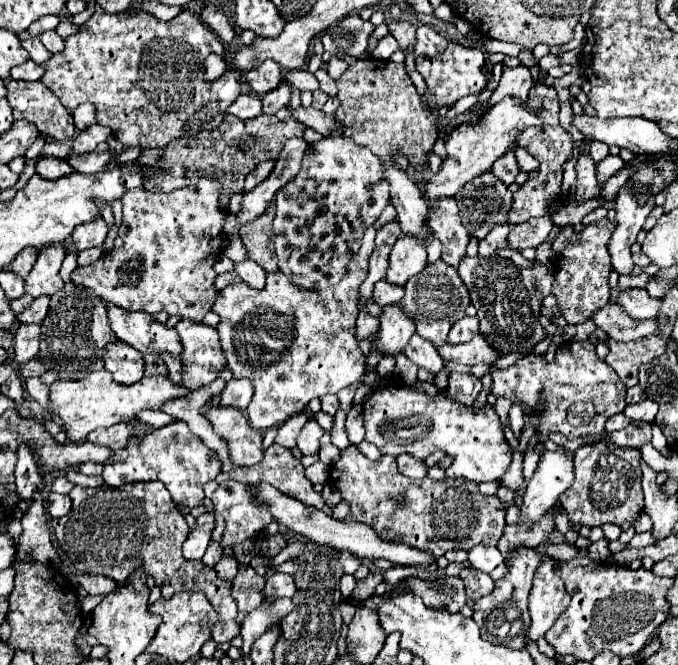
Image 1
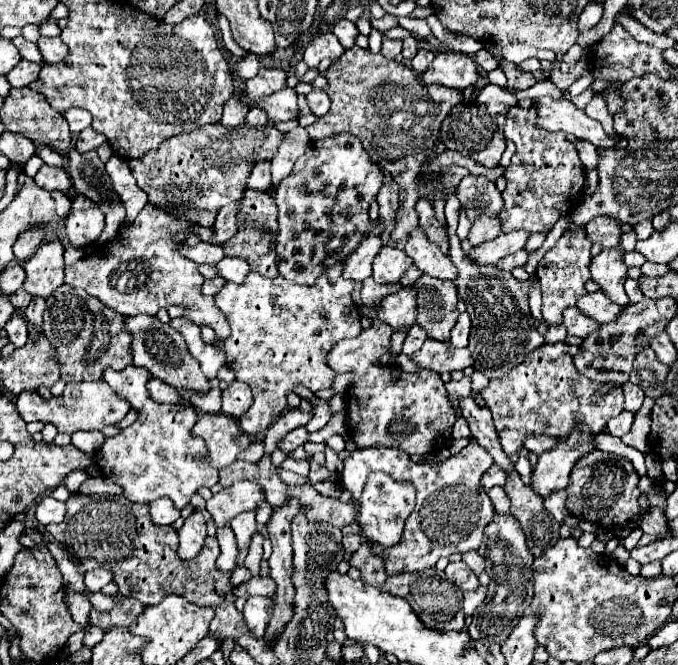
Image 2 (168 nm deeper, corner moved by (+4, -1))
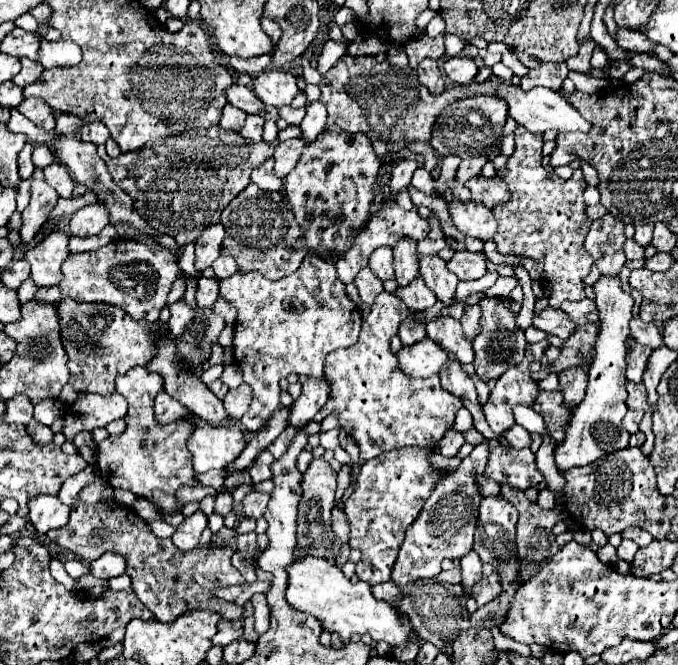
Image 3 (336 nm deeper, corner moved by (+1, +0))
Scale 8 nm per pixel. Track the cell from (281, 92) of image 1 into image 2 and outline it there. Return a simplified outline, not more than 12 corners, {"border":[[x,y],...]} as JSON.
{"border":[[257,105],[247,113],[247,125],[263,127],[269,123],[267,113]]}

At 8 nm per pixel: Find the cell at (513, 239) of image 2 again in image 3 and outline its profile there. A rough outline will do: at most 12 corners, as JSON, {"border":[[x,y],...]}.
{"border":[[456,252],[446,268],[458,280],[486,274],[486,254]]}

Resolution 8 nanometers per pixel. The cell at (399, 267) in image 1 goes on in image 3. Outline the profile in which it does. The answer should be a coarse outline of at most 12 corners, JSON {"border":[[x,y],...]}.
{"border":[[390,246],[378,248],[368,266],[380,280],[394,276]]}

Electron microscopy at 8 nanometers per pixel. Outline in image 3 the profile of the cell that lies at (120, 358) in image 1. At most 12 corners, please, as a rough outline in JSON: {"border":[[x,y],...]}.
{"border":[[134,366],[118,376],[126,430],[98,444],[112,486],[178,510],[196,486],[186,448],[194,428],[160,426],[162,376]]}

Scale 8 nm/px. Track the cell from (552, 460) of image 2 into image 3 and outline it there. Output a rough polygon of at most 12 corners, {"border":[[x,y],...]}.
{"border":[[620,278],[596,284],[586,396],[556,446],[560,472],[628,448]]}

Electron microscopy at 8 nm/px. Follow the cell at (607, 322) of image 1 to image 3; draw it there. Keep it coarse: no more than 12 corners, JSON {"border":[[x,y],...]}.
{"border":[[550,306],[534,314],[532,326],[568,340],[574,322]]}

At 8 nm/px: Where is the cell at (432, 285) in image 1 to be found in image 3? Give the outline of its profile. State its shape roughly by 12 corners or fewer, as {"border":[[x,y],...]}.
{"border":[[442,318],[426,324],[426,332],[462,364],[474,360],[472,340],[460,320]]}

